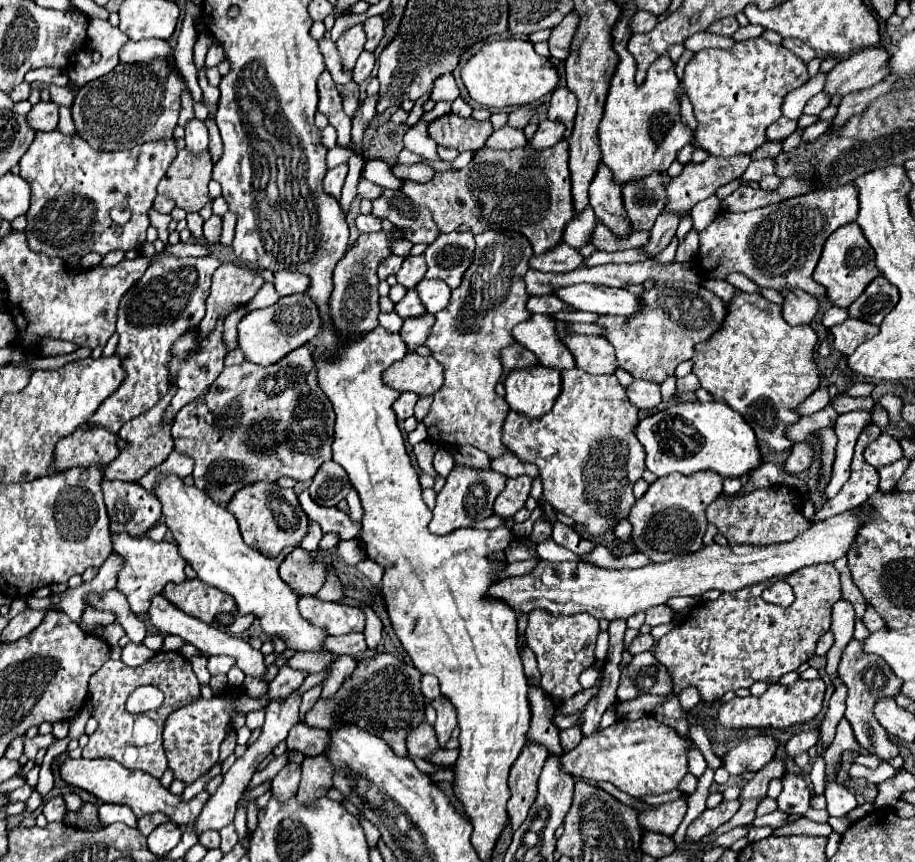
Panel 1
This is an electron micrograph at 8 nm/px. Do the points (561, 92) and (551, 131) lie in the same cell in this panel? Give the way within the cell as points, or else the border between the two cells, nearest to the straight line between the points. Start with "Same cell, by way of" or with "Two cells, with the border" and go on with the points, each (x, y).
Two cells, with the border (547, 118), (552, 121), (563, 122), (563, 124), (566, 126), (564, 139)

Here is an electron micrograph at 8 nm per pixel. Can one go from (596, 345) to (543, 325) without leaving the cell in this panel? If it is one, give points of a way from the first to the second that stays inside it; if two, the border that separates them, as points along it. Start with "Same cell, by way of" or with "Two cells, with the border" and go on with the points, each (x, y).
Two cells, with the border (556, 321), (557, 332), (563, 344), (571, 351), (576, 367)

